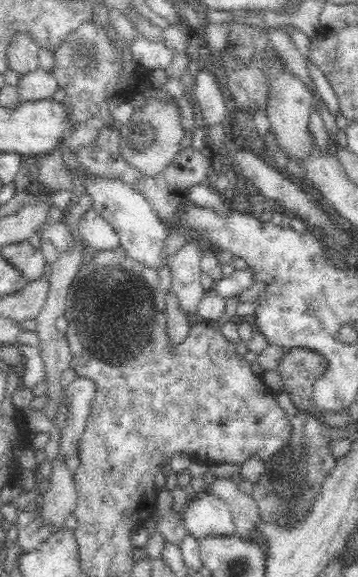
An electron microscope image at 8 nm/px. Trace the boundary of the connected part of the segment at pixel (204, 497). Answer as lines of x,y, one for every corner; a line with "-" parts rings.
206,490
191,497
182,519
186,531
199,540
204,537
233,536
236,530
228,505

